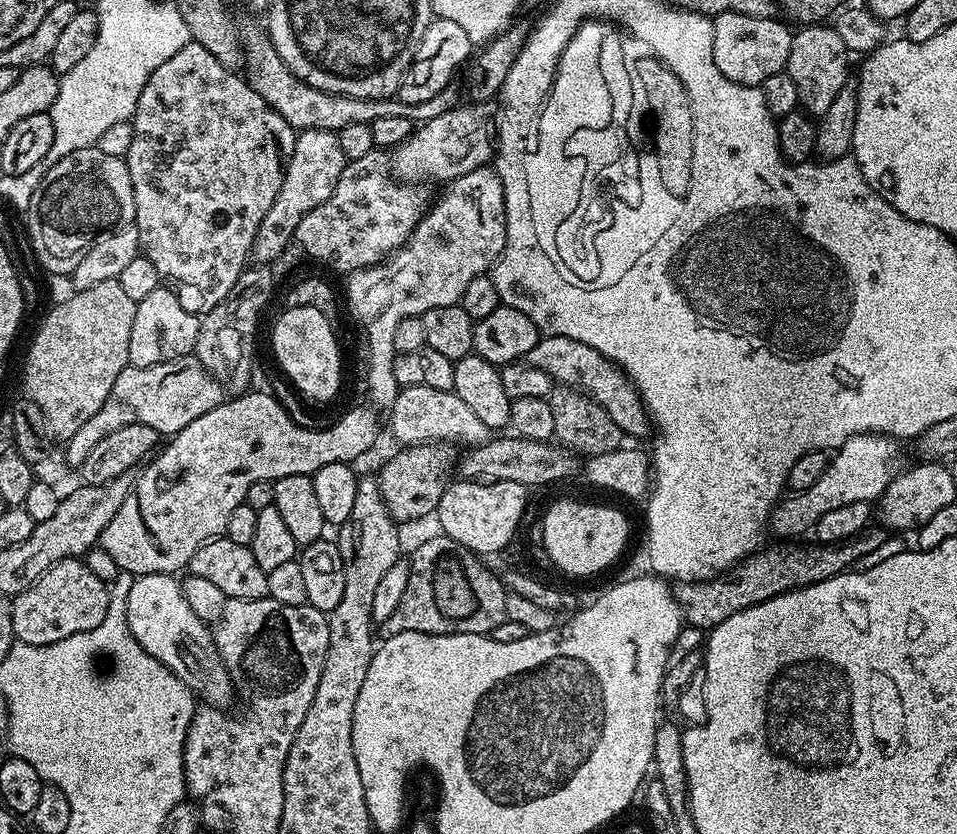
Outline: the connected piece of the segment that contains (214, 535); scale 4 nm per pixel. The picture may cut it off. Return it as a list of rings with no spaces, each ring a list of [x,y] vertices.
[[[252,391],[233,395],[225,399],[223,404],[214,406],[214,410],[206,410],[202,418],[194,418],[190,426],[178,430],[143,465],[144,473],[135,477],[131,492],[122,506],[118,506],[118,514],[110,518],[98,541],[99,547],[114,558],[119,571],[131,572],[133,577],[138,577],[176,574],[179,568],[187,569],[198,546],[224,536],[226,521],[230,519],[232,511],[244,503],[246,490],[250,490],[254,482],[275,482],[290,474],[311,476],[322,466],[330,466],[330,462],[352,464],[363,452],[370,451],[380,436],[379,426],[364,408],[350,409],[337,424],[329,428],[308,429],[296,424],[295,418],[270,393]]]

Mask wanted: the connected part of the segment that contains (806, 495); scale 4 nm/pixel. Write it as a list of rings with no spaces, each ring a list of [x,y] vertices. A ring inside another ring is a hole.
[[[863,432],[850,437],[842,447],[835,449],[834,455],[826,466],[826,474],[822,474],[822,478],[818,478],[818,482],[814,482],[814,486],[810,486],[810,490],[785,495],[773,508],[770,521],[771,531],[776,531],[780,535],[777,537],[780,538],[800,538],[803,537],[800,536],[803,532],[811,533],[815,529],[818,518],[823,518],[830,510],[838,510],[840,506],[847,506],[850,502],[879,501],[886,486],[890,486],[892,479],[901,471],[899,447],[901,448],[901,445],[893,437],[874,432]]]

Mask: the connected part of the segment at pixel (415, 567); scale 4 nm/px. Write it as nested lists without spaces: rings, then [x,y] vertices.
[[[435,534],[429,540],[424,540],[416,548],[416,553],[410,556],[409,581],[403,591],[402,600],[394,609],[394,614],[379,625],[381,637],[387,638],[394,634],[421,632],[435,636],[453,636],[459,632],[473,632],[479,636],[491,634],[494,626],[502,626],[506,618],[506,589],[503,581],[494,576],[483,564],[481,557],[470,551],[466,546],[454,542],[454,538],[443,534]]]

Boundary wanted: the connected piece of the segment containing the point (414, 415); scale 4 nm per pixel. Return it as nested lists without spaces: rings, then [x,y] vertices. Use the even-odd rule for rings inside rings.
[[[431,386],[401,388],[387,416],[388,424],[392,427],[392,436],[400,446],[437,442],[475,446],[485,444],[490,439],[490,429],[486,426],[486,422],[479,420],[470,410],[470,406],[462,402],[462,398],[458,398],[453,391],[434,390]]]

